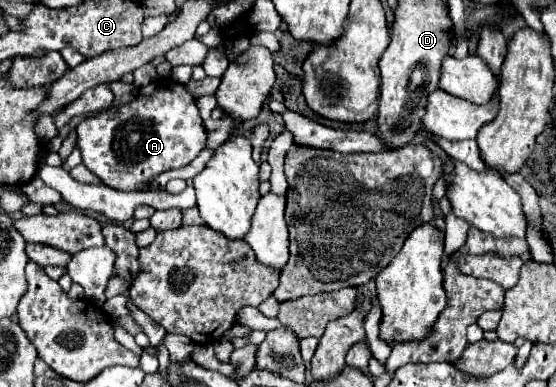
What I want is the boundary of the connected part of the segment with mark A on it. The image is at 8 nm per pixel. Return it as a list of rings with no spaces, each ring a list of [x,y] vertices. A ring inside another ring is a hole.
[[[160,77],[150,85],[144,85],[140,93],[126,105],[100,111],[92,117],[86,117],[78,127],[78,149],[82,151],[84,165],[100,177],[100,181],[118,191],[138,191],[158,173],[168,169],[180,169],[188,165],[202,149],[206,141],[206,129],[196,107],[196,99],[188,95],[186,87],[172,81],[170,77]]]

